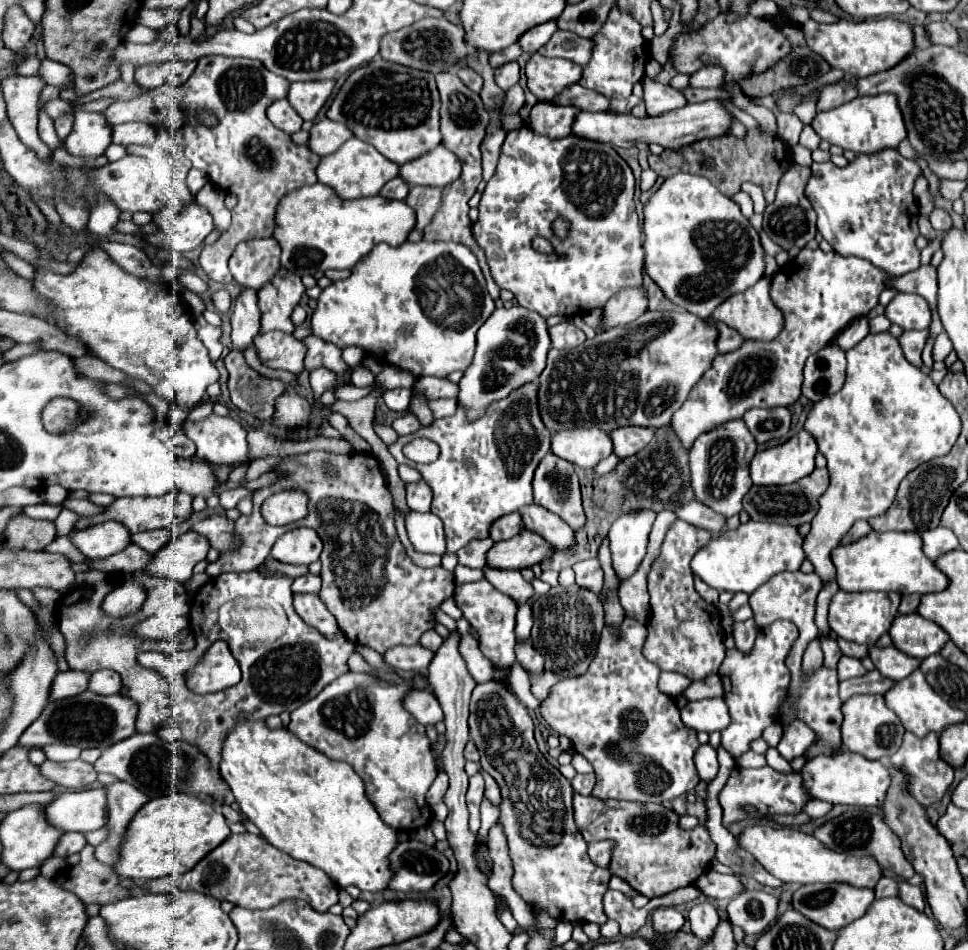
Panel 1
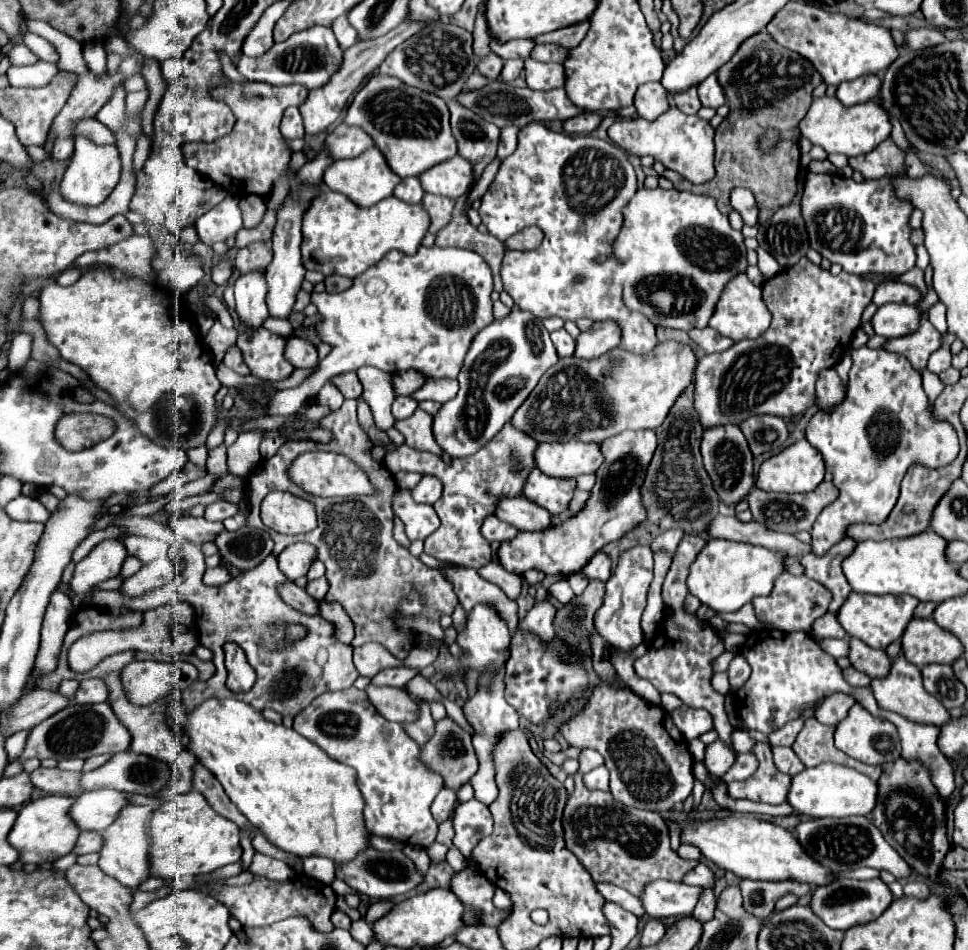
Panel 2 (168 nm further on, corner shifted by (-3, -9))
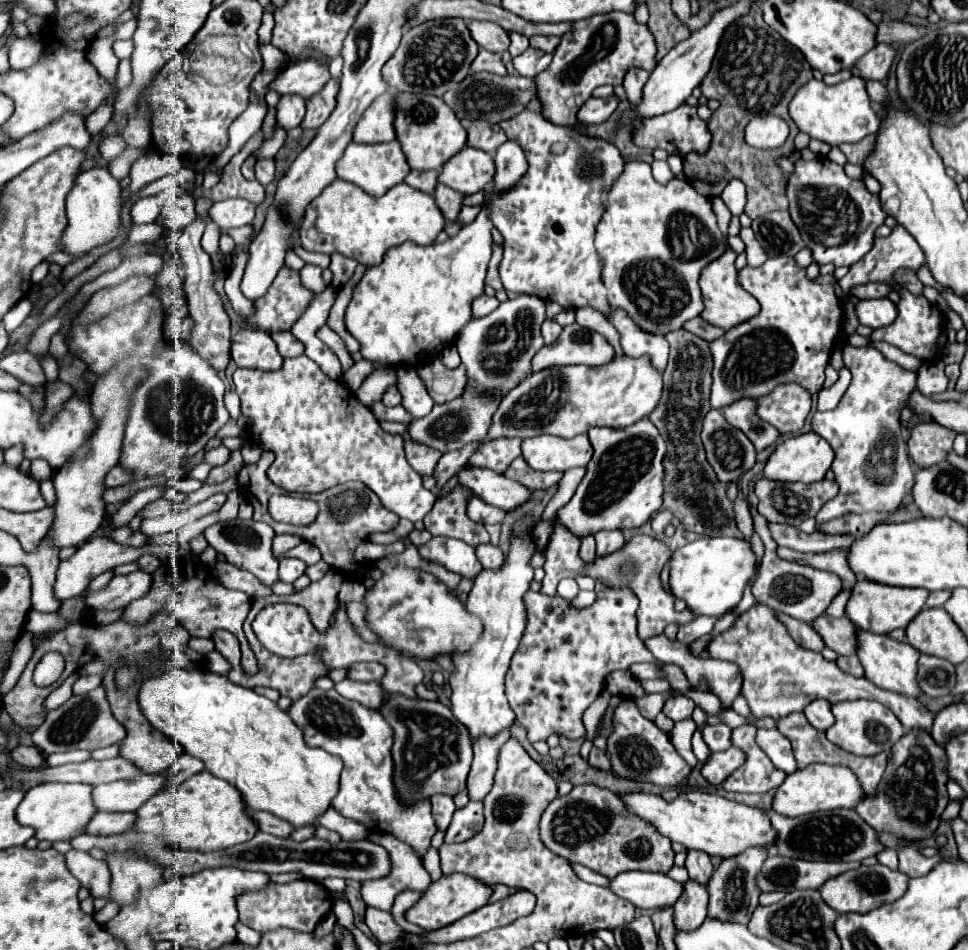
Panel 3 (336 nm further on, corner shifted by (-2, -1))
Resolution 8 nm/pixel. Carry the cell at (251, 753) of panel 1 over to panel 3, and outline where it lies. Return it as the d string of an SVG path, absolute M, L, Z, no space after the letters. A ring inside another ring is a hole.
M173 669L161 677L145 679L139 691L139 705L147 721L161 733L175 739L185 753L201 759L205 769L215 777L231 783L241 793L245 805L253 811L267 811L279 819L289 821L295 829L317 825L317 819L331 807L339 791L339 775L343 761L323 749L309 747L301 729L291 717L279 709L277 703L231 683L223 675L211 671Z

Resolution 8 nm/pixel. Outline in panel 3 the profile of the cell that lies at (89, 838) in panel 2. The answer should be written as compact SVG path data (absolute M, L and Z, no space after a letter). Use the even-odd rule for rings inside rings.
M95 813L95 817L87 823L89 835L119 835L133 827L133 821L137 819L135 813Z

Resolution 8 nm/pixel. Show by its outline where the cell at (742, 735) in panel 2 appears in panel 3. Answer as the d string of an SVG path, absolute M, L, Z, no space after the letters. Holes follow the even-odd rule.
M621 585L621 587L605 587L597 593L597 599L591 607L575 611L569 607L569 603L561 597L545 597L543 593L533 593L527 591L525 593L525 611L527 611L527 627L523 633L523 639L517 647L517 653L513 655L511 667L505 675L505 697L515 713L515 717L519 719L519 723L527 729L527 737L531 743L547 739L551 733L559 733L559 735L567 735L569 739L579 739L585 735L585 727L581 721L583 711L597 699L597 695L603 689L603 681L611 671L617 669L629 669L633 663L641 663L641 661L653 661L659 663L659 667L665 671L667 681L671 683L671 687L687 697L691 697L697 707L705 709L705 713L709 717L719 717L723 713L719 699L715 695L709 693L701 693L701 691L691 691L687 677L681 673L681 669L677 669L677 665L667 665L657 661L649 649L645 647L645 643L637 637L637 609L639 609L639 601L635 597L635 593Z

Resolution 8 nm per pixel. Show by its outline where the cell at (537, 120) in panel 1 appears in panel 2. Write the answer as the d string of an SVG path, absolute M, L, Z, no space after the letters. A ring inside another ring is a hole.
M580 113L574 119L564 121L564 131L570 135L584 135L596 131L600 123L602 123L600 113Z

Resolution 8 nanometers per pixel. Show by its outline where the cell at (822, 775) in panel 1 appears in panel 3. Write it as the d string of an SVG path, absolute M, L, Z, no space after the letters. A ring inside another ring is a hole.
M811 763L805 769L797 769L795 773L787 775L783 785L775 793L773 811L787 817L799 817L805 813L829 811L829 809L855 809L855 805L861 803L863 799L865 791L849 767Z

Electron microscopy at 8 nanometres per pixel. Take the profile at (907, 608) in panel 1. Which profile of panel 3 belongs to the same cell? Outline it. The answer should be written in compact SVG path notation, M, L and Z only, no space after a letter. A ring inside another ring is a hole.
M933 591L933 593L929 593L925 605L927 607L941 607L949 599L949 595L951 595L951 591Z

